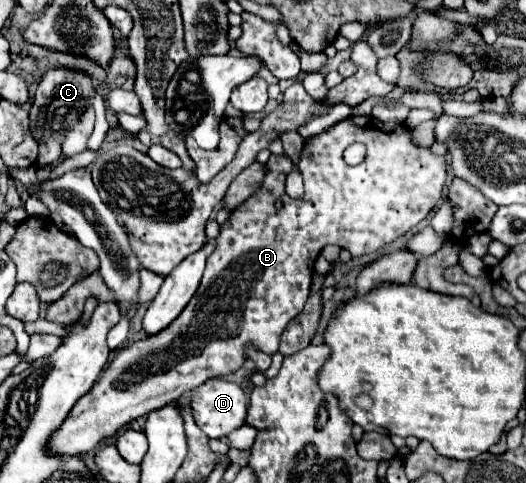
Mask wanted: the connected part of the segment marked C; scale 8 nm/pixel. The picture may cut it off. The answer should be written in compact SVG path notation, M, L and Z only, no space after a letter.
M59 66L59 68L47 70L41 76L35 100L29 108L29 120L31 120L31 126L33 126L33 136L39 142L39 158L37 158L39 168L59 160L61 144L65 140L65 134L79 122L81 114L85 112L85 108L89 104L89 96L93 92L95 92L93 78L83 70Z

